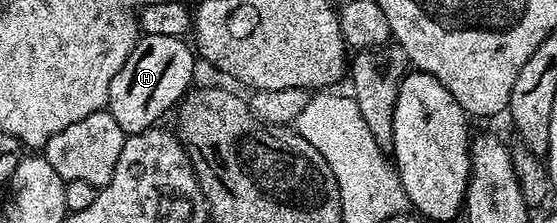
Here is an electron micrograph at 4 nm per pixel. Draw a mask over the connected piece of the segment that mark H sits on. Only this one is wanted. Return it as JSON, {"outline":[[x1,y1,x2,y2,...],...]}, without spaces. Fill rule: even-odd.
{"outline":[[142,34,136,48,124,60,124,68,112,76,112,88,106,105,110,114,120,124,122,133,129,136,159,125,166,113,173,111,191,89,194,78,196,54,186,38]]}

